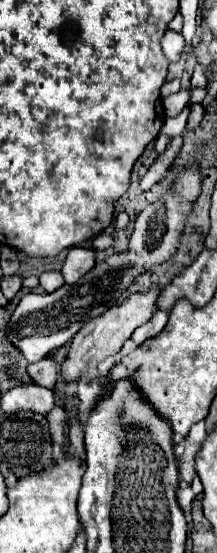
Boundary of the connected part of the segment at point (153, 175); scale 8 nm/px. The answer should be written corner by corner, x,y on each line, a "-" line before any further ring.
176,136
176,138
172,138
170,140
170,144
166,146
166,150
162,152
162,154
158,154
158,158
154,160
154,164
148,168
148,172
144,174
144,178
140,180
140,188
144,190
144,192
148,192
158,180
162,180
168,172
170,172
170,168
172,168
172,164
174,164
174,158
180,154
180,150
182,150
182,144
184,144
184,136

